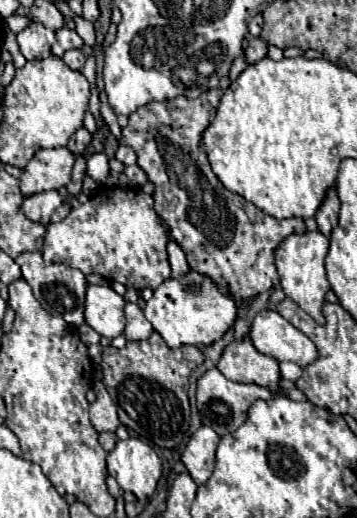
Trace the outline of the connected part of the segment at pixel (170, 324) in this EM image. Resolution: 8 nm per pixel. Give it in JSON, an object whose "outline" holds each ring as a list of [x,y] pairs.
{"outline":[[[189,268],[187,274],[179,276],[179,280],[177,278],[165,280],[153,292],[151,300],[147,301],[147,320],[171,348],[179,348],[185,344],[207,346],[219,340],[233,326],[235,318],[237,318],[237,302],[233,300],[233,296],[223,294],[209,276],[203,276],[193,268]]]}

